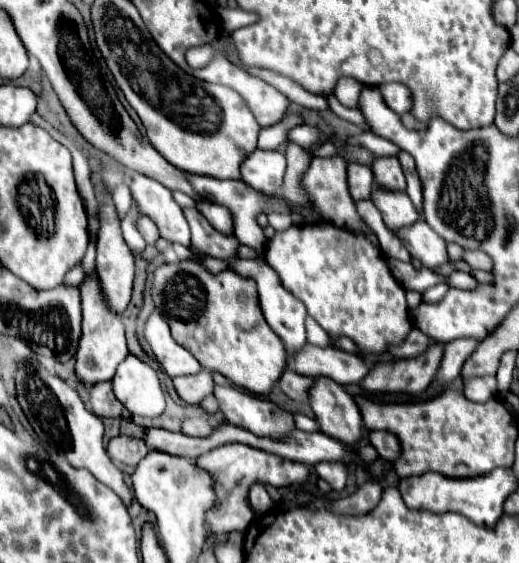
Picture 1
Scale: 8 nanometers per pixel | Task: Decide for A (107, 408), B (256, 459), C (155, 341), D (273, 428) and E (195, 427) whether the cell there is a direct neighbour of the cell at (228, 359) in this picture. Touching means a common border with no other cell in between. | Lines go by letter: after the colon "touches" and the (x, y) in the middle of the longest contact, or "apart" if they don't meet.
A: apart
B: apart
C: touches (176, 341)
D: touches (244, 389)
E: apart

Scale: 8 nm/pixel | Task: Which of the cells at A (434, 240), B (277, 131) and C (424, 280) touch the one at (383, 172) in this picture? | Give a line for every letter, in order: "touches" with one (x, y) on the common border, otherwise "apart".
A: apart
B: apart
C: apart

